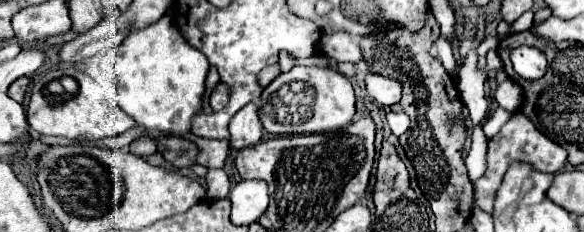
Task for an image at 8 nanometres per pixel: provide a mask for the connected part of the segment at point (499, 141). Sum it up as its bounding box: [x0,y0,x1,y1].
[474,113,566,213]

